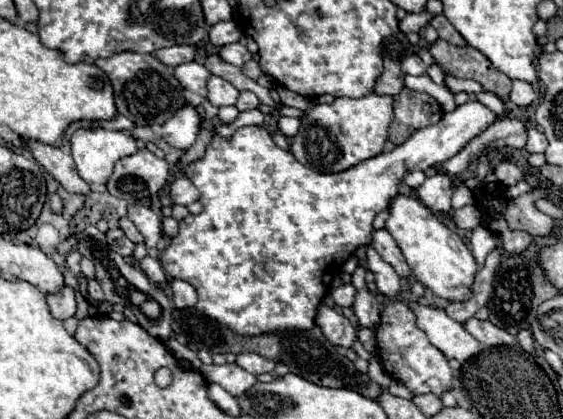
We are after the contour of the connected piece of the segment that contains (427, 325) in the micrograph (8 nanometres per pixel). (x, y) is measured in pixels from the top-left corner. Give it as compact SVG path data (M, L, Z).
M409 303L409 307L415 313L417 327L447 357L457 361L467 361L469 357L481 351L479 341L469 331L465 331L465 327L459 321L447 317L443 309L427 307L421 303Z

